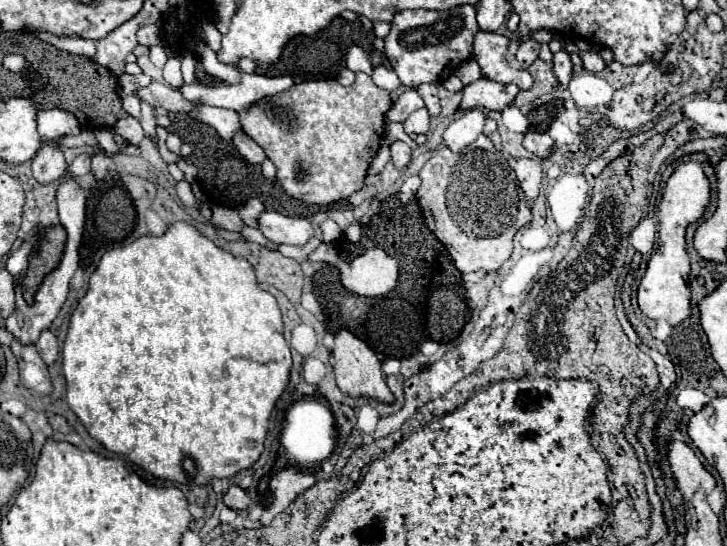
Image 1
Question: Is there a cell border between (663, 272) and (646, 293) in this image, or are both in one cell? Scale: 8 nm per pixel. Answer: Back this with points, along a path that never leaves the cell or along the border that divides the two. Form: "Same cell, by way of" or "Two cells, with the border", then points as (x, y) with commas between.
Same cell, by way of (648, 296)

